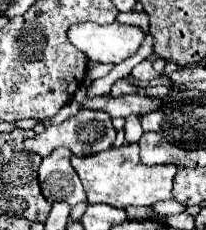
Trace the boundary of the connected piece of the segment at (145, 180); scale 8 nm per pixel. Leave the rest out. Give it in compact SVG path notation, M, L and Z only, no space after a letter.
M123 144L119 148L111 148L91 156L73 156L73 168L77 170L89 204L109 204L113 208L127 206L153 206L159 200L171 200L173 194L173 178L177 174L177 166L147 166L141 162L139 144Z

